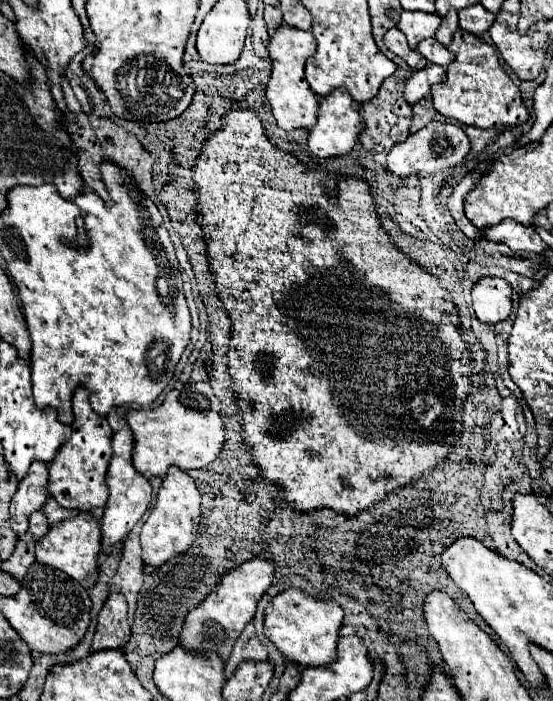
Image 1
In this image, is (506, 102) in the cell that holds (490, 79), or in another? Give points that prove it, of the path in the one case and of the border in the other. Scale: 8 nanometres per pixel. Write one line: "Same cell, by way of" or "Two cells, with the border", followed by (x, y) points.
Same cell, by way of (498, 91)

